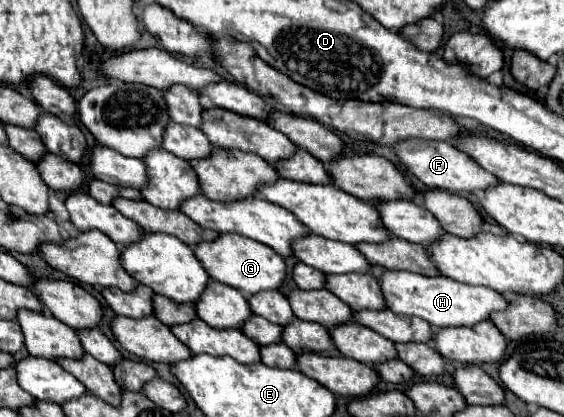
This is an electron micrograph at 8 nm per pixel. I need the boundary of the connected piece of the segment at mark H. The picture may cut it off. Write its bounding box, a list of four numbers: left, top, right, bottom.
[381,271,509,327]

